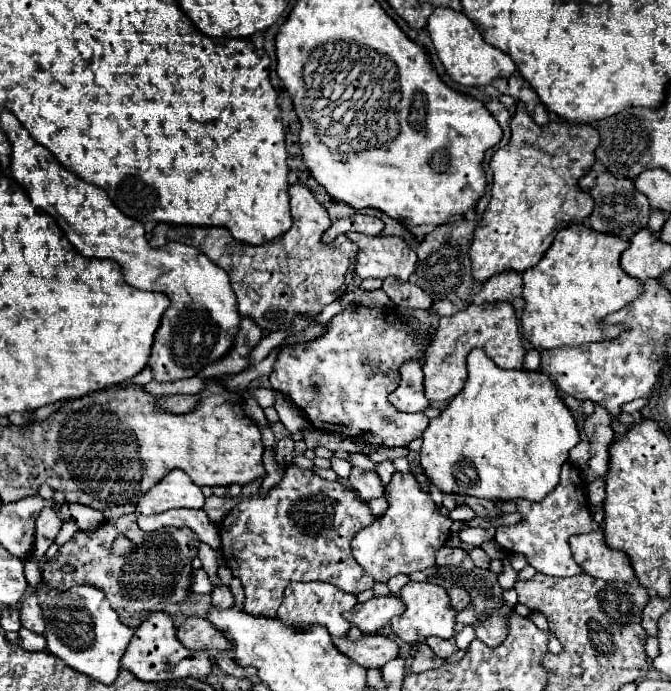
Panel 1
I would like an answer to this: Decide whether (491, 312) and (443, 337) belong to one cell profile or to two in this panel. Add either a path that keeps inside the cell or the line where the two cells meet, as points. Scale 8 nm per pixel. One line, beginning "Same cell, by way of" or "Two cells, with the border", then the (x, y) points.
Same cell, by way of (442, 335)

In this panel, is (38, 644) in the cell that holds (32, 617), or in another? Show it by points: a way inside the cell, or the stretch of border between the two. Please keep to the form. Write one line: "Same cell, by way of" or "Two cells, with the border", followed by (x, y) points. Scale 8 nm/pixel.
Two cells, with the border (22, 626), (25, 627), (25, 629), (32, 631), (33, 633), (44, 634)

